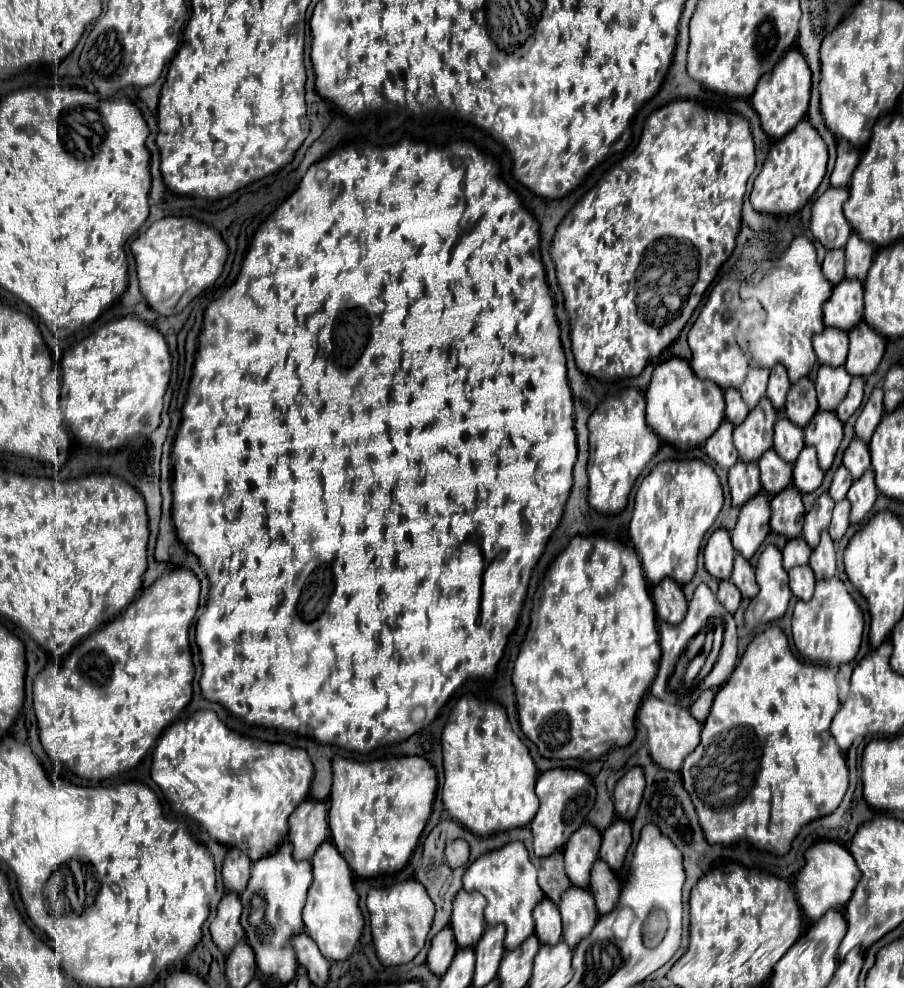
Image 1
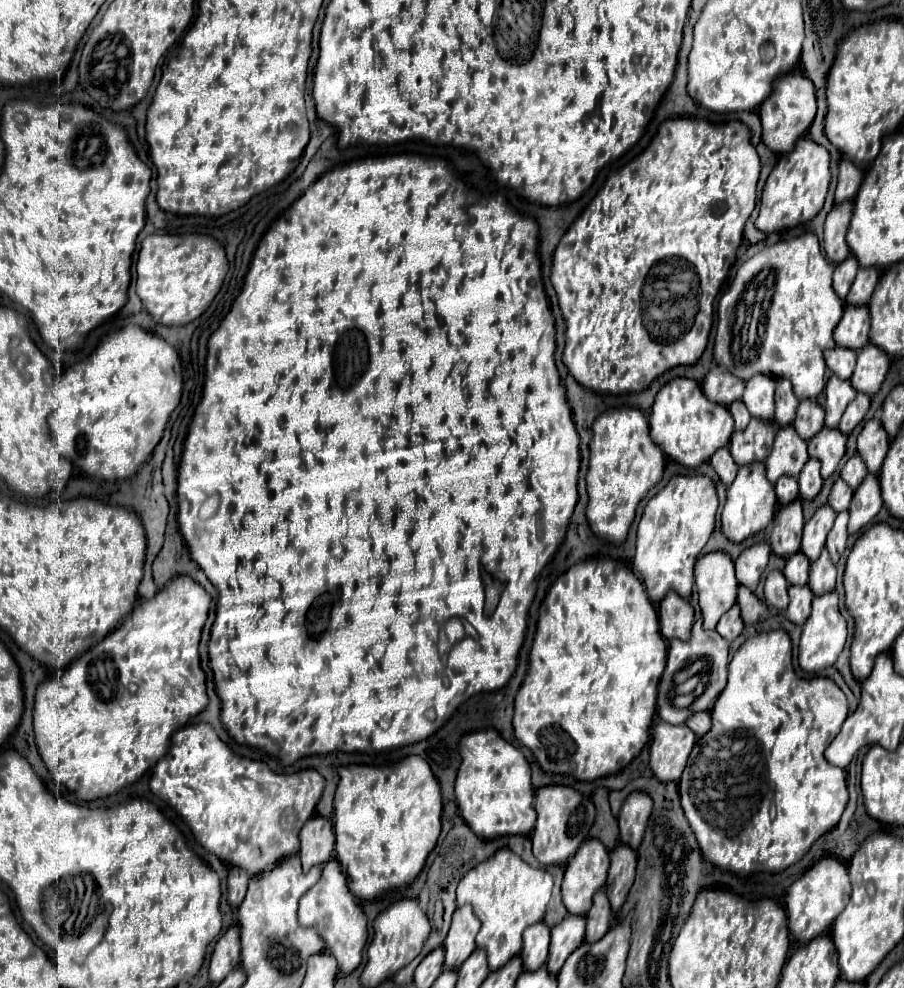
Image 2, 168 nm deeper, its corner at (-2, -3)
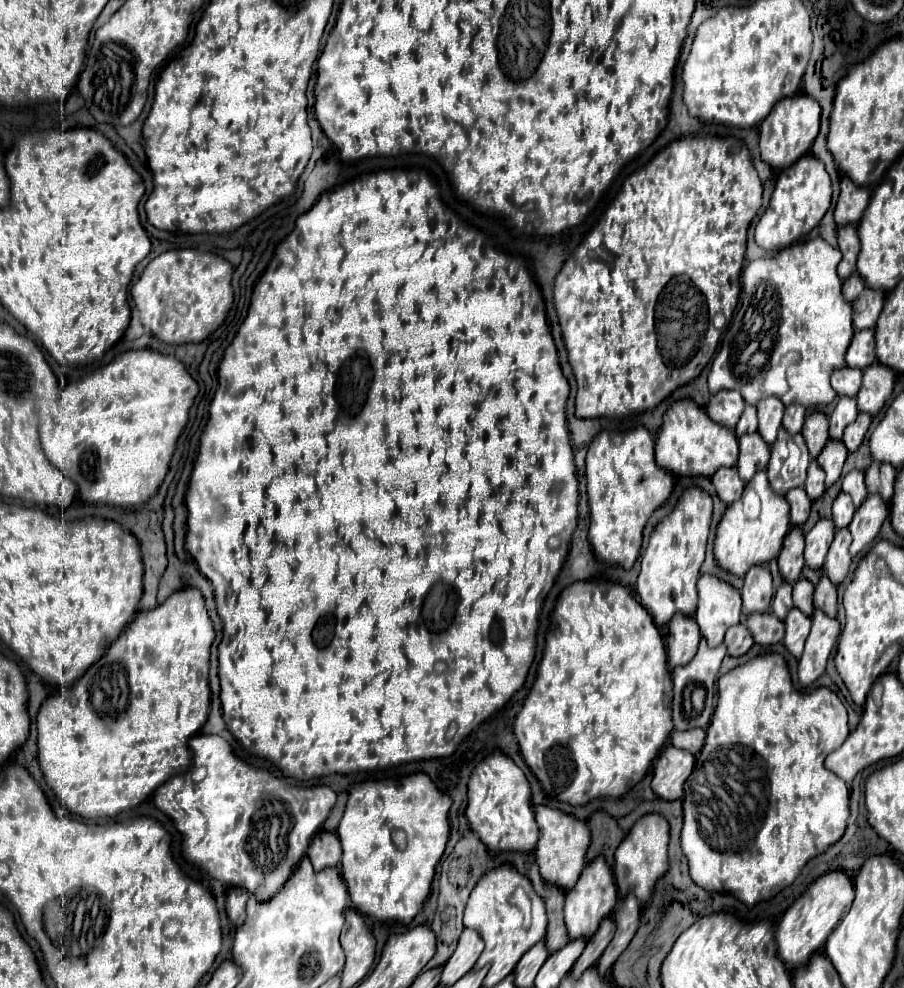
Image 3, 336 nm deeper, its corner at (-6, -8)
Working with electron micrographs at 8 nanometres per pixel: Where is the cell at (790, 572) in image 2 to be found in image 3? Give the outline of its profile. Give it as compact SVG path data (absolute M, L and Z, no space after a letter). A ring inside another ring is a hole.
M800 576L800 578L792 584L792 588L794 588L794 606L798 606L798 608L800 608L802 612L806 612L806 614L812 614L812 610L814 610L814 606L812 606L814 584L812 584L808 578Z

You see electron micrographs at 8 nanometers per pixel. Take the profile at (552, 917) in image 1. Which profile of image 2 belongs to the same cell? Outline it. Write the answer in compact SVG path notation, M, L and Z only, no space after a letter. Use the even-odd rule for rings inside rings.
M542 921L530 925L524 931L524 945L520 951L524 971L536 971L546 963L548 945L550 945L550 929Z

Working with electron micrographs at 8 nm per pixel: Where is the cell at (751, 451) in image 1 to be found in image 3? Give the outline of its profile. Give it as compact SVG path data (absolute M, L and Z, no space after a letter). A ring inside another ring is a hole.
M758 432L740 436L740 456L738 456L736 468L744 482L750 480L754 472L764 470L768 466L768 458L770 458L770 448Z

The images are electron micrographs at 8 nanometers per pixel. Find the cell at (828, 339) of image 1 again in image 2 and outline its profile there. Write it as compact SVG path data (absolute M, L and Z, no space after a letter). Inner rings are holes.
M834 347L834 349L824 351L824 359L826 359L828 369L834 375L838 375L840 379L850 379L852 371L854 371L854 363L856 363L856 351L844 349L844 347Z

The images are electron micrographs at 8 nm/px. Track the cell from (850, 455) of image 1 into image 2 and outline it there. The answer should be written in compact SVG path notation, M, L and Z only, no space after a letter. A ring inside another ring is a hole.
M854 455L854 457L850 457L848 461L846 461L846 465L842 467L842 471L840 471L840 475L842 475L842 479L852 487L852 489L856 489L860 483L862 483L862 479L866 477L866 465L862 463L862 459L860 459L860 455Z

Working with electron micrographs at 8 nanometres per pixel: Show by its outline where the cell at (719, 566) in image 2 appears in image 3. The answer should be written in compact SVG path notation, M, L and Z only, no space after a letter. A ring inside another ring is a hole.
M712 574L698 578L698 610L694 620L698 622L702 636L710 646L720 646L730 626L738 624L742 616L740 592Z

